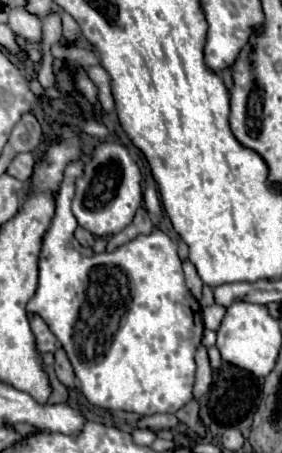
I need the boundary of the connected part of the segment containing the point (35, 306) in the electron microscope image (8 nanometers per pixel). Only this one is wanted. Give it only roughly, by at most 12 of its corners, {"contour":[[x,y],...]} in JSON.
{"contour":[[67,166],[27,302],[83,396],[191,400],[201,306],[161,230],[75,242]]}

